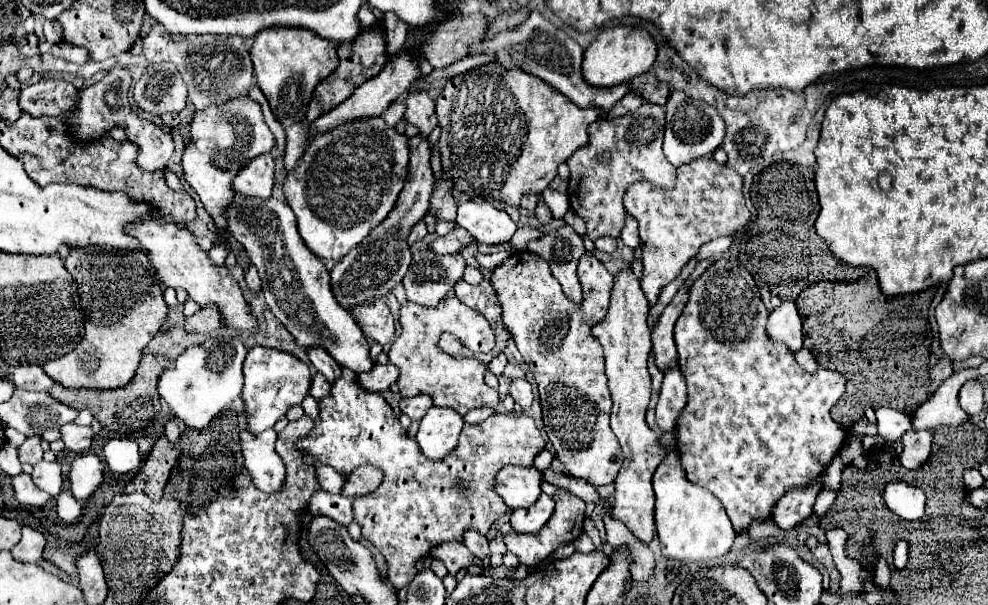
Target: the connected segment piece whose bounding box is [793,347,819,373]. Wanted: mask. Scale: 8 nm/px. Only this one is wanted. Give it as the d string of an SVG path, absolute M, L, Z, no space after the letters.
M799 349L799 351L795 351L793 353L795 355L795 359L799 361L799 365L805 369L805 371L809 371L809 373L813 373L813 371L817 371L819 369L819 365L817 365L817 361L815 361L815 357L813 357L813 353L809 351L809 349Z

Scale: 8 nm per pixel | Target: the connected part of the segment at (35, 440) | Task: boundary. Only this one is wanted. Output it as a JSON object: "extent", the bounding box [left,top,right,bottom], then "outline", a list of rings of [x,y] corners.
{"extent":[17,435,44,466],"outline":[[[37,435],[27,437],[17,451],[21,464],[31,464],[34,466],[43,459],[44,452],[41,447],[41,437]]]}

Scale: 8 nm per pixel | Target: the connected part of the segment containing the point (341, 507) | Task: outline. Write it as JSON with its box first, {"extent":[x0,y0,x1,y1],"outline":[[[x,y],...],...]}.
{"extent":[309,491,353,527],"outline":[[[317,491],[309,503],[311,517],[329,517],[339,525],[347,527],[353,521],[353,499],[345,495],[331,495],[327,491]]]}

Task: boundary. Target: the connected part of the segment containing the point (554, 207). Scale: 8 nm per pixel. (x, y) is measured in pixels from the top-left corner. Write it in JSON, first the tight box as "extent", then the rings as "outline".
{"extent":[543,187,569,219],"outline":[[[547,187],[547,189],[543,191],[543,199],[545,199],[545,203],[549,205],[549,209],[553,211],[553,217],[555,217],[555,219],[563,219],[563,215],[565,215],[567,209],[569,209],[569,199],[567,199],[567,195],[563,195],[563,193]]]}

